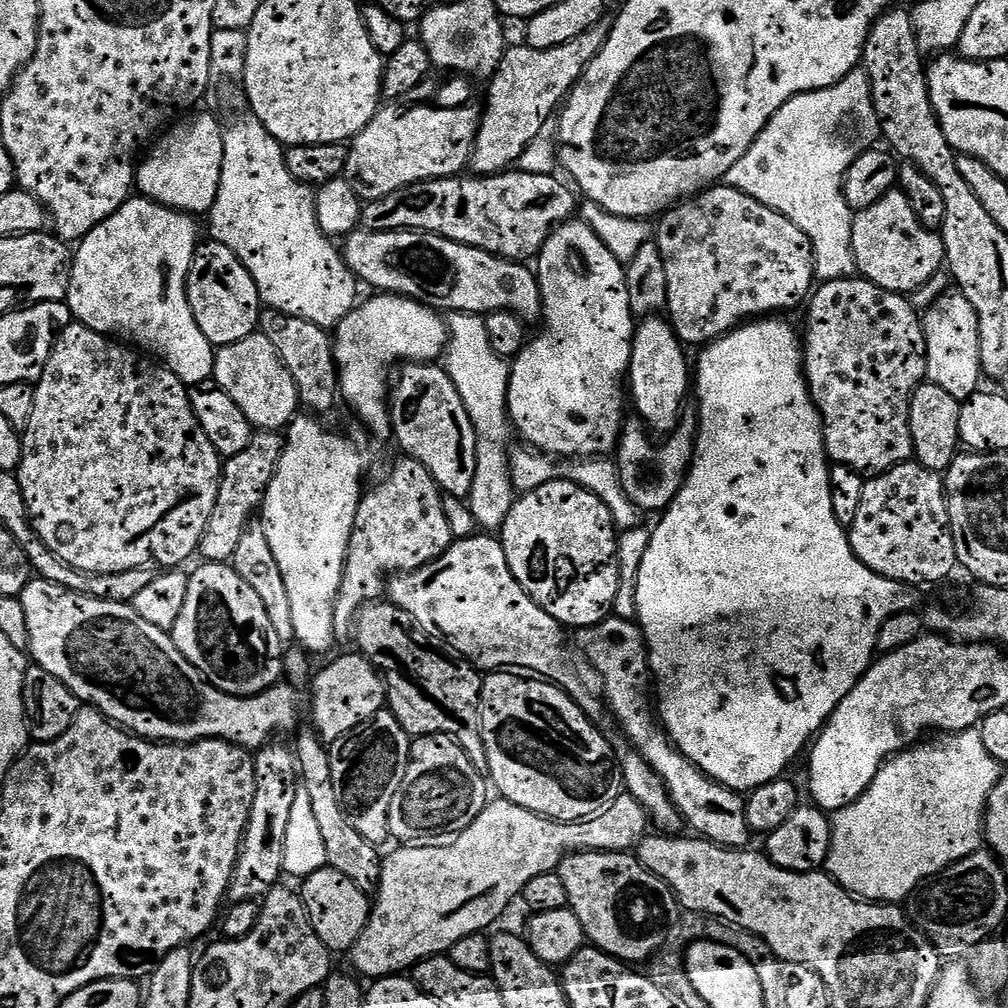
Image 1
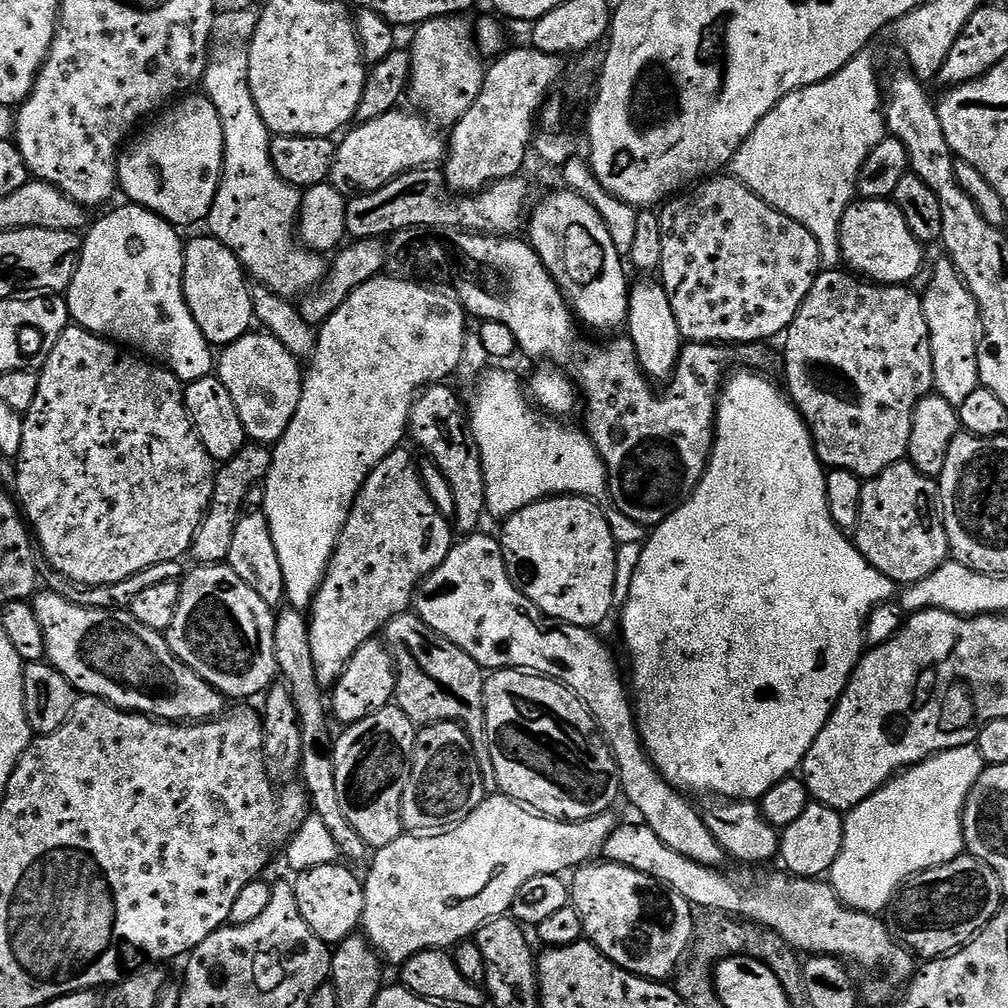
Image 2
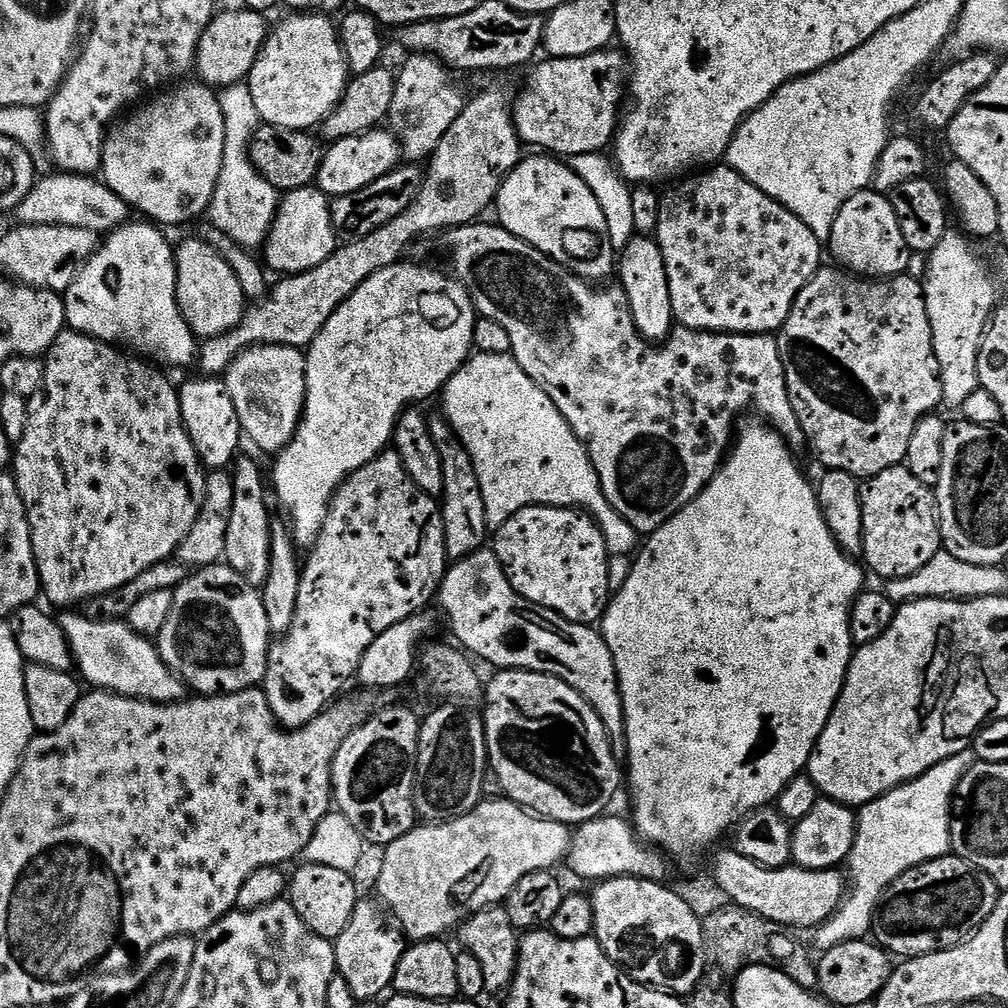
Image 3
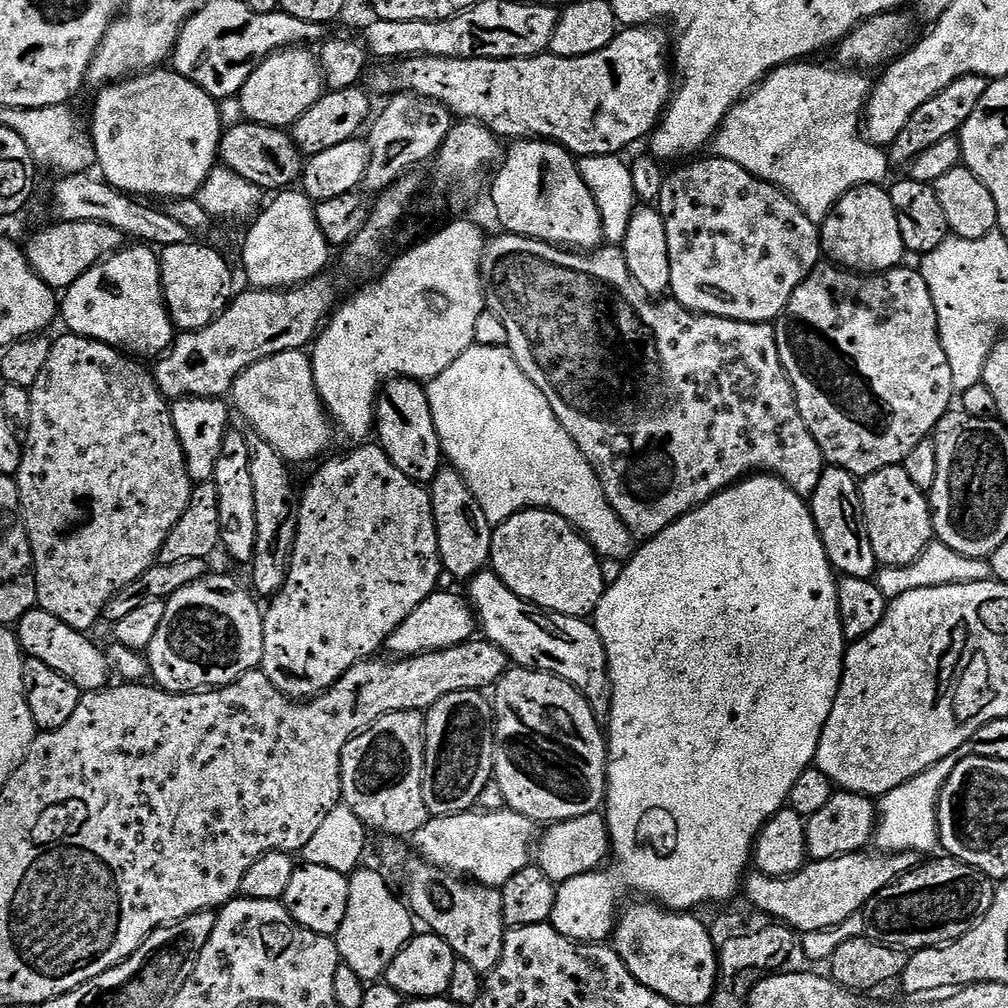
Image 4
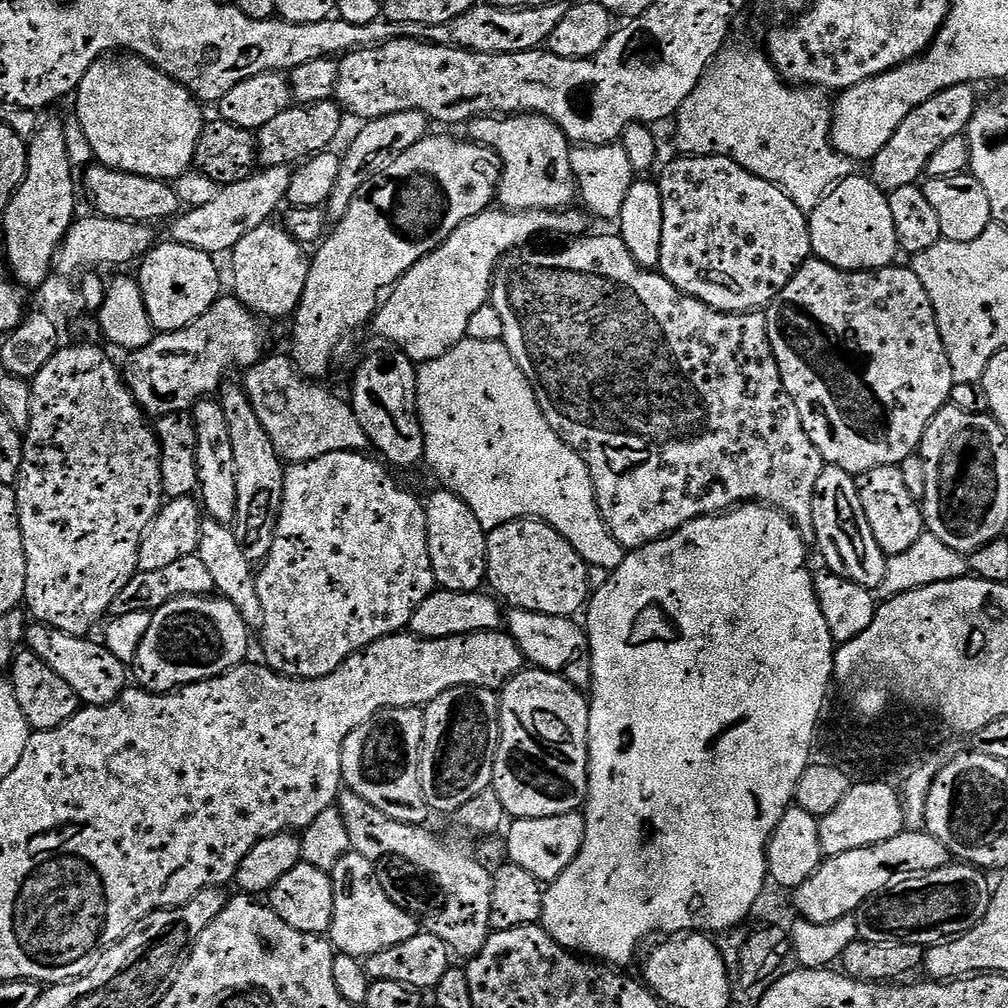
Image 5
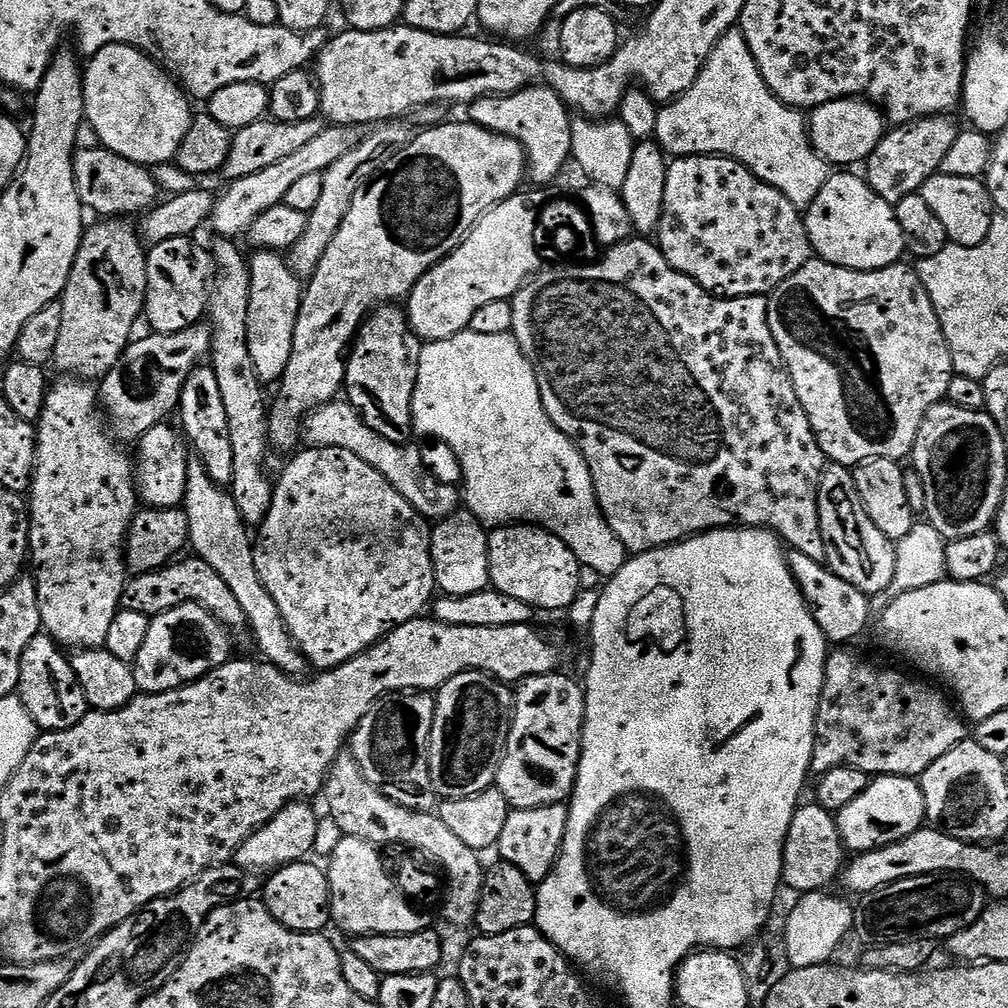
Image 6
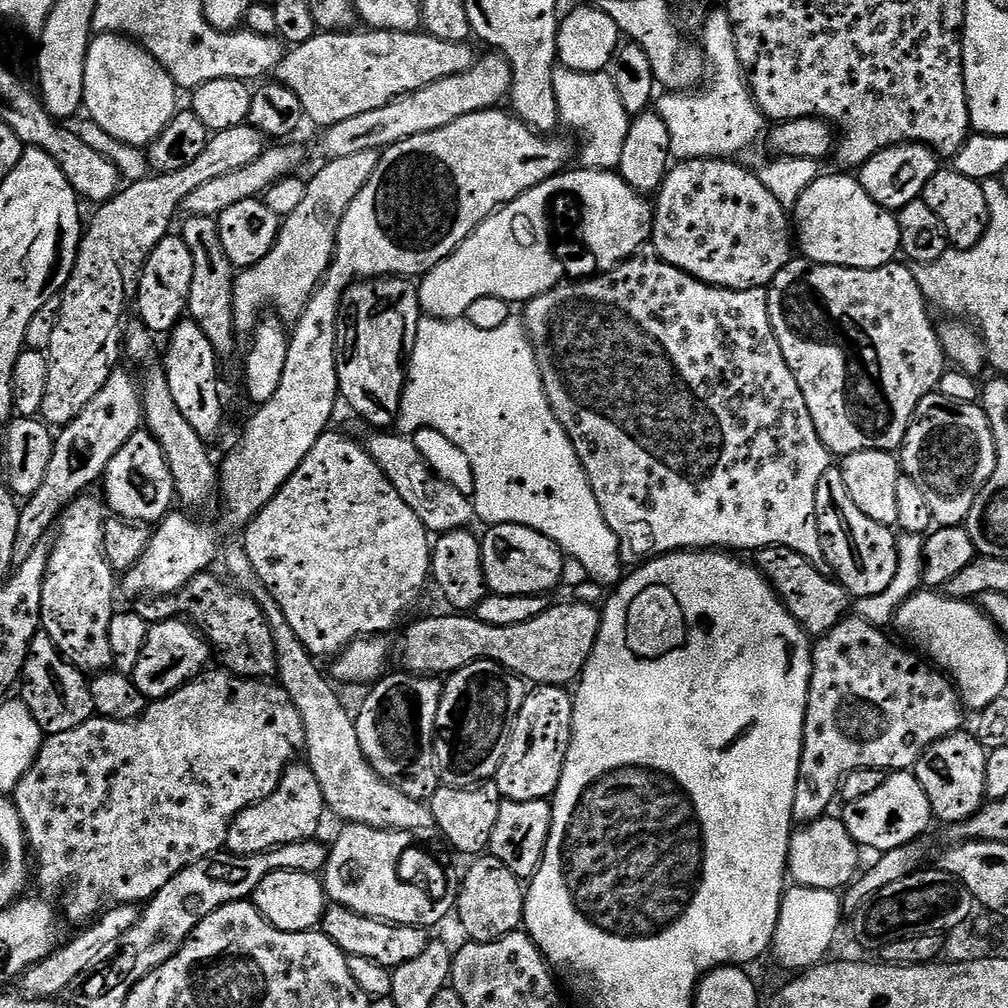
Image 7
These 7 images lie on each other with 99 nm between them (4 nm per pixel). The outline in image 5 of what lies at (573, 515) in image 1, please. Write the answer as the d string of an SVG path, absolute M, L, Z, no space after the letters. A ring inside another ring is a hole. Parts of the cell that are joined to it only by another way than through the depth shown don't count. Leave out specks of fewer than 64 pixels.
M512 520L508 524L498 526L488 533L488 579L487 583L492 584L491 591L505 605L512 608L521 608L527 612L538 614L550 614L551 616L575 617L576 611L583 609L590 599L590 591L587 584L587 572L589 564L554 530L543 520Z

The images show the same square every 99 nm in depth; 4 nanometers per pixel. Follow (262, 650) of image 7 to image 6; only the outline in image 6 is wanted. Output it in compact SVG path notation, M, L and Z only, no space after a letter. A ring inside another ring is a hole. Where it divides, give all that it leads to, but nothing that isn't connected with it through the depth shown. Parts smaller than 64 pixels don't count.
M191 558L192 560L177 559L165 568L158 569L150 574L138 574L125 579L124 589L120 595L120 607L126 610L135 610L138 614L146 614L154 617L166 610L174 610L183 604L197 604L202 610L209 612L218 623L224 625L225 629L245 627L242 608L230 594L230 588L205 560Z

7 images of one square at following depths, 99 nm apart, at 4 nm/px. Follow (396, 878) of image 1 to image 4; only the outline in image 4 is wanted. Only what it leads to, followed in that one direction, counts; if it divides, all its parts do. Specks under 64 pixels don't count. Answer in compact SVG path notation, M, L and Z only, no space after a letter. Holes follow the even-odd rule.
M469 810L453 816L432 816L410 840L416 843L415 851L429 864L452 874L468 872L469 881L501 889L518 870L529 867L537 836L534 821L517 812Z

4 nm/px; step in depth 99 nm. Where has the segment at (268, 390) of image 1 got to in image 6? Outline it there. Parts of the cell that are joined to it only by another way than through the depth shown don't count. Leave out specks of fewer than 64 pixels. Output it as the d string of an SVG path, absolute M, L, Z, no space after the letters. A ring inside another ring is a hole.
M333 402L324 404L317 408L315 412L309 412L302 421L302 440L310 448L337 448L338 450L350 450L350 454L362 458L366 466L374 466L410 506L425 520L435 522L445 520L457 511L462 504L462 496L452 484L443 484L436 476L428 473L428 468L424 465L424 456L415 448L415 443L394 444L386 442L382 434L374 434L366 422L353 410L351 404L347 402Z

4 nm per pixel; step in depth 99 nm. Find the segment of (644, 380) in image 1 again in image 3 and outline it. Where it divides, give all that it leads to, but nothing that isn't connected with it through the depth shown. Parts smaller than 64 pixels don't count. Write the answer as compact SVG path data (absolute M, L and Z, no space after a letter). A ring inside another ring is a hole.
M633 236L618 260L619 287L624 289L628 299L628 309L637 332L643 340L663 342L668 339L674 327L672 303L670 302L670 286L666 278L666 262L662 258L662 250L652 236Z

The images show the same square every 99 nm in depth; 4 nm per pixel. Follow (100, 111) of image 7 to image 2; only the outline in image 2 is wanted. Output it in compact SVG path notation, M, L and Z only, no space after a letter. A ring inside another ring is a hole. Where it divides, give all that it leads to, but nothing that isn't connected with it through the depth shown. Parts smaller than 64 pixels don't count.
M203 94L185 95L167 110L161 111L148 126L149 128L144 133L141 131L118 157L116 174L119 191L125 192L131 203L138 204L141 208L149 208L173 226L196 224L199 220L200 223L207 221L208 211L220 185L220 172L224 169L222 118L218 118L214 102L210 102Z

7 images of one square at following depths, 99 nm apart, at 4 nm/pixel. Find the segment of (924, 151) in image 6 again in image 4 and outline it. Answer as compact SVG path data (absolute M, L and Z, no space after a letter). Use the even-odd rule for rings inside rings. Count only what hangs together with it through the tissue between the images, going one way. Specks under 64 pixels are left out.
M963 76L958 78L958 82L950 82L950 86L930 98L930 102L922 102L922 106L914 110L910 122L906 122L902 134L898 134L898 138L894 138L894 142L887 149L889 161L893 165L907 166L914 158L918 158L918 154L922 154L922 150L934 146L934 142L942 142L942 138L947 136L956 136L966 118L974 114L974 106L978 106L982 94L986 94L989 83L986 76Z

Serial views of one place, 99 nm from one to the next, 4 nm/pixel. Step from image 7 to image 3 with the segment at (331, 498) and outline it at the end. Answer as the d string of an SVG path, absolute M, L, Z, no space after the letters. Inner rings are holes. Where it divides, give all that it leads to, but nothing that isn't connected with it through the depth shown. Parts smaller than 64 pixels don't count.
M385 450L376 456L369 464L362 466L354 474L350 474L342 482L342 486L332 496L332 501L328 507L328 513L324 518L324 525L316 536L316 543L312 545L307 553L308 561L303 561L300 570L300 585L298 586L298 604L294 610L294 622L288 632L283 633L268 649L268 665L264 675L262 690L268 699L268 705L272 711L272 717L277 724L285 730L301 728L324 711L329 704L333 703L341 695L340 692L360 671L360 663L370 650L370 642L378 638L378 634L386 634L390 626L402 622L406 618L423 613L428 603L433 603L434 597L440 591L440 584L444 581L444 574L449 567L448 551L444 545L444 519L440 513L441 505L437 497L426 494L410 478L410 474L402 466L402 458L394 450Z

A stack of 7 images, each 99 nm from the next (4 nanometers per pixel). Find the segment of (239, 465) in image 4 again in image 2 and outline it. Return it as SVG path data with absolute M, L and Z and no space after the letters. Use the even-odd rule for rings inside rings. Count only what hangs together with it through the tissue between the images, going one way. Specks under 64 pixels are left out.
M257 486L250 490L250 494L244 503L244 510L238 518L238 526L234 526L234 539L230 545L230 554L226 561L228 567L262 598L274 610L279 609L285 603L284 579L282 578L282 566L278 562L278 550L274 550L274 538L270 534L268 519L264 513L264 489Z

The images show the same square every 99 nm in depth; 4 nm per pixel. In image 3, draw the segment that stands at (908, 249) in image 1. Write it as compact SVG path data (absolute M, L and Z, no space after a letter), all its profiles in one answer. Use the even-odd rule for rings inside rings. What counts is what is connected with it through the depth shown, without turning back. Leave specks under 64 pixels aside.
M865 190L854 194L842 210L838 210L838 218L834 218L834 230L830 230L830 238L826 248L832 251L832 256L841 269L847 270L861 278L891 278L902 276L908 270L910 255L906 246L906 238L902 238L902 229L898 226L898 217L894 215L894 206L885 193L875 190Z

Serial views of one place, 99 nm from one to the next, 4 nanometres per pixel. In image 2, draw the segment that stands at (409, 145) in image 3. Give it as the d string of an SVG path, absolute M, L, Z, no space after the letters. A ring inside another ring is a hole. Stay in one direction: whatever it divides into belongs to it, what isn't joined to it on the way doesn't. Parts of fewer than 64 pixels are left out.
M463 15L439 16L433 20L427 20L425 24L415 25L412 36L412 48L410 55L412 58L412 73L408 83L410 100L417 104L419 115L434 122L435 127L440 130L450 130L474 106L474 98L482 90L486 64L483 59L474 51L474 28L471 23L467 24Z

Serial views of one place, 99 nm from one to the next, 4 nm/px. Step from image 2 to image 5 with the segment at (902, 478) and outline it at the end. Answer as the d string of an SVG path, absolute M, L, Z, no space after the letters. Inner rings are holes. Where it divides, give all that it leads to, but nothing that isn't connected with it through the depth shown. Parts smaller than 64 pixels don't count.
M898 464L874 466L874 470L866 470L856 477L856 485L858 498L862 498L866 522L870 522L870 530L874 530L874 542L878 542L885 556L900 556L902 550L910 550L914 542L922 539L926 532L924 509L921 501L916 500L914 494L910 494Z

